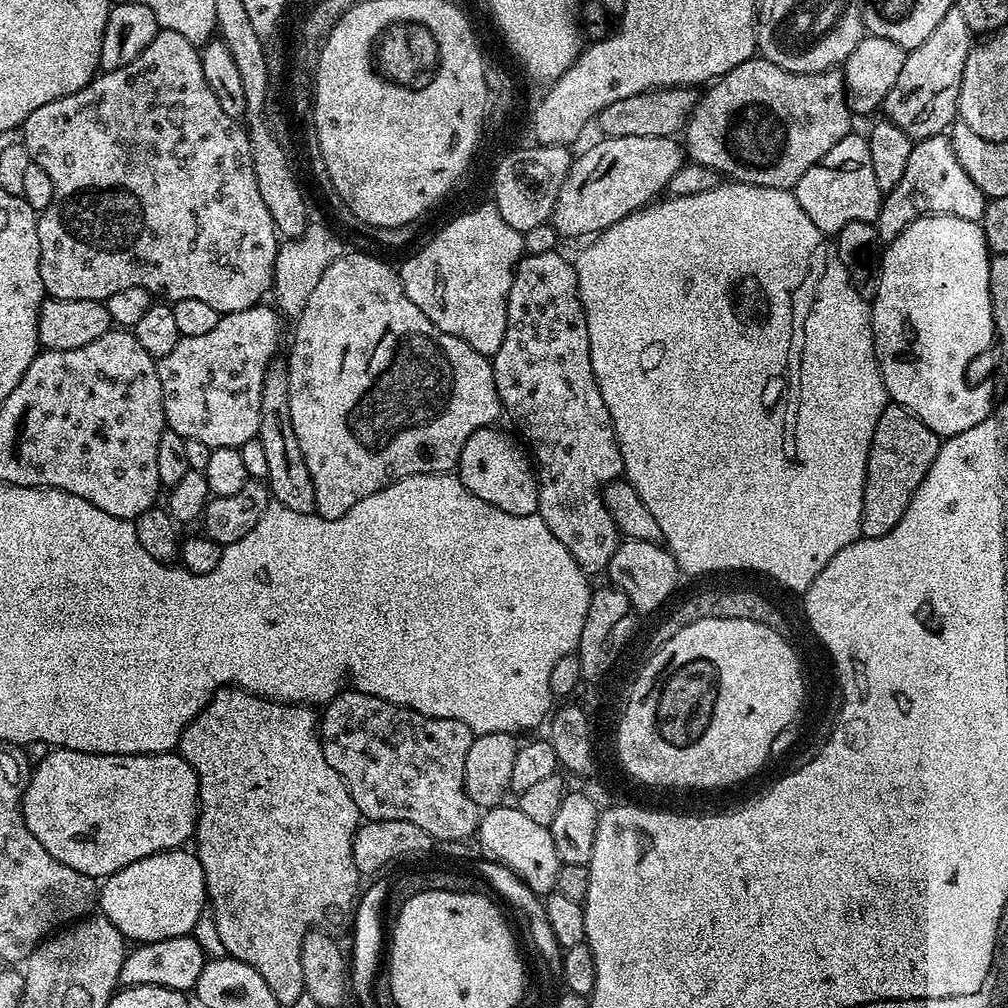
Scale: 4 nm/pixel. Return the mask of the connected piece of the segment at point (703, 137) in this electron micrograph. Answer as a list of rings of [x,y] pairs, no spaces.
[[[753,58],[742,62],[742,66],[734,66],[703,92],[682,129],[687,159],[710,166],[721,177],[738,184],[795,189],[802,174],[817,164],[830,146],[842,142],[853,131],[854,114],[848,109],[844,74],[840,70],[791,72],[769,60]]]

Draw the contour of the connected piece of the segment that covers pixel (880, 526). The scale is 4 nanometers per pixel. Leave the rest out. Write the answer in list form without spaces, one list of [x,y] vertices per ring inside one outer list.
[[[891,402],[886,405],[878,426],[874,426],[866,466],[860,523],[864,536],[882,538],[882,534],[890,534],[898,526],[902,514],[906,514],[906,506],[910,506],[910,498],[914,498],[914,490],[922,486],[922,478],[926,478],[941,443],[941,437],[935,436],[910,410]]]

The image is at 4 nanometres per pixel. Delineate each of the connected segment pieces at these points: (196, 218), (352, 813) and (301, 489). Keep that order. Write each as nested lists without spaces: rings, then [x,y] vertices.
[[[177,32],[156,33],[154,42],[126,66],[109,72],[101,71],[82,90],[46,106],[38,106],[22,125],[22,143],[33,164],[42,166],[54,182],[52,204],[39,213],[38,246],[40,247],[40,273],[45,293],[53,300],[99,300],[107,302],[114,294],[130,286],[138,286],[151,292],[153,297],[175,302],[182,298],[194,298],[214,306],[220,313],[246,310],[261,303],[273,291],[278,233],[262,194],[258,194],[258,178],[254,178],[254,162],[250,154],[250,142],[245,125],[222,110],[211,86],[203,73],[203,62],[197,45],[191,44]]]
[[[221,690],[215,692],[212,701],[188,723],[180,736],[178,752],[196,771],[196,780],[200,784],[194,854],[199,858],[204,871],[206,896],[210,901],[210,911],[217,924],[218,935],[222,938],[222,945],[227,955],[246,962],[246,966],[254,966],[254,970],[258,970],[258,974],[266,978],[266,986],[274,990],[274,998],[278,998],[278,1002],[285,1006],[290,1006],[305,993],[300,951],[306,934],[317,926],[347,925],[358,901],[356,887],[362,883],[360,872],[354,866],[352,853],[354,834],[362,823],[362,817],[358,806],[354,806],[354,798],[350,798],[350,790],[345,786],[343,778],[336,773],[334,766],[330,766],[330,762],[326,762],[326,754],[322,754],[317,709],[302,704],[277,704],[274,700],[253,696],[251,692],[243,690]]]
[[[276,358],[264,371],[262,382],[262,406],[260,407],[260,435],[262,450],[266,453],[267,486],[275,503],[298,510],[298,514],[316,512],[314,482],[310,470],[306,470],[306,458],[302,458],[302,446],[294,438],[294,422],[290,422],[290,386],[288,385],[288,366],[283,359]]]

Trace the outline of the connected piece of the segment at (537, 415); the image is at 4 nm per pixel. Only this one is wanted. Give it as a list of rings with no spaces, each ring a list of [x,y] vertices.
[[[553,250],[533,256],[525,254],[512,273],[506,334],[502,346],[498,346],[496,355],[491,357],[494,386],[498,390],[501,409],[520,427],[519,435],[526,444],[528,439],[527,447],[534,457],[540,485],[539,516],[577,560],[582,571],[603,573],[616,549],[618,533],[614,518],[610,518],[606,510],[602,493],[611,480],[624,476],[624,459],[610,410],[606,410],[606,402],[602,402],[602,390],[594,378],[590,362],[590,338],[578,291],[576,266],[571,259],[558,253]]]

